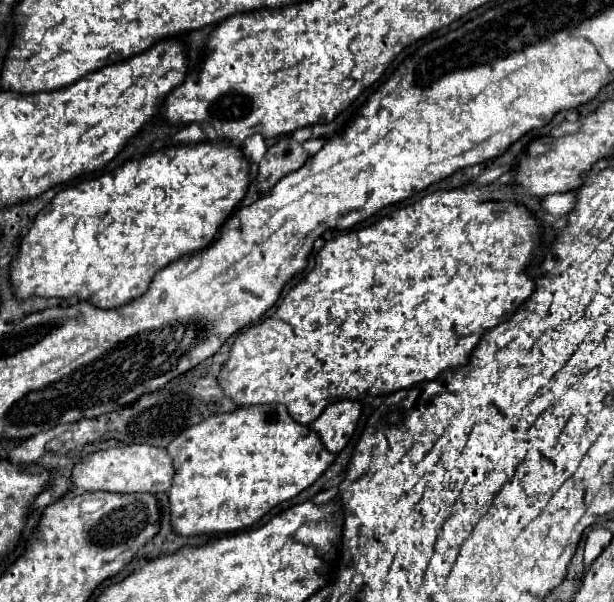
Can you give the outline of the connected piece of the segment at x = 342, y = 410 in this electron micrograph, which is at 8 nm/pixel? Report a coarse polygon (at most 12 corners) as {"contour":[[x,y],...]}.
{"contour":[[362,403],[328,405],[310,423],[328,451],[340,453],[352,439]]}

